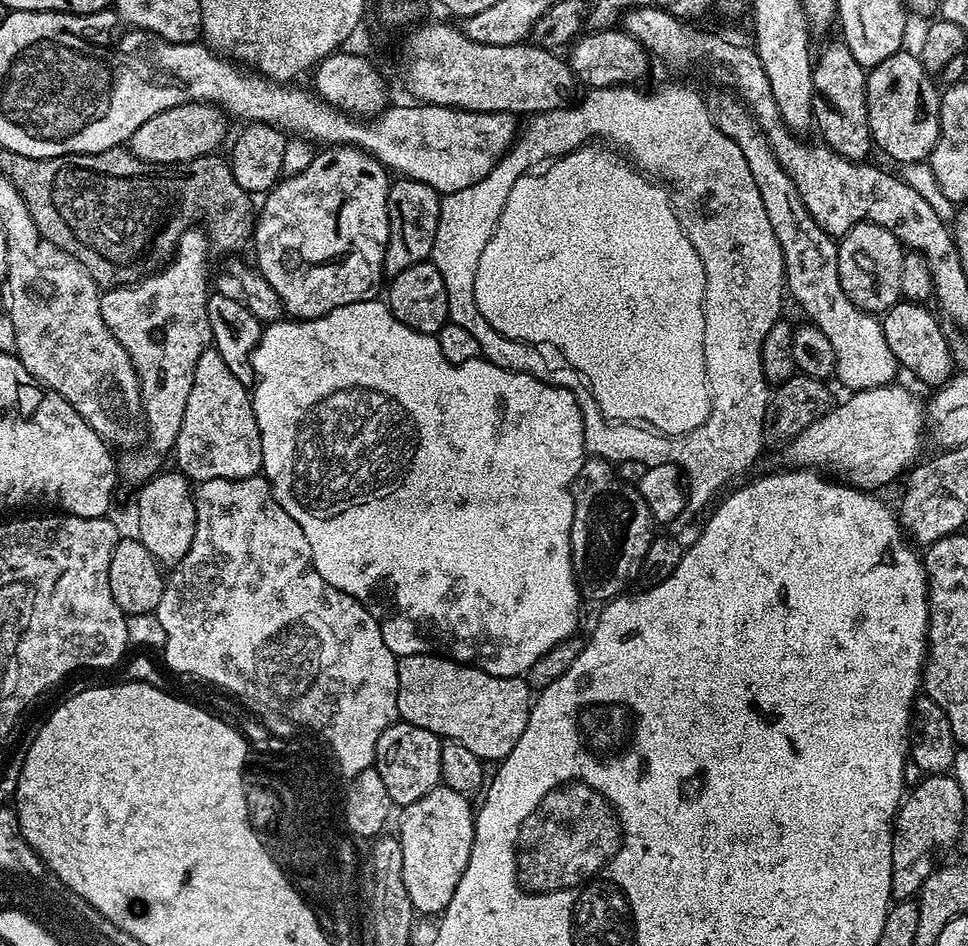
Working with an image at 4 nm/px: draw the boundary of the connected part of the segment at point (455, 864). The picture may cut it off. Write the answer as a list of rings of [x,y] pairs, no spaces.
[[[438,786],[430,790],[430,794],[418,798],[418,802],[403,805],[401,812],[404,813],[400,816],[400,832],[398,832],[402,848],[402,877],[415,911],[421,917],[422,915],[439,917],[446,910],[446,906],[450,906],[454,890],[458,890],[458,882],[466,870],[466,862],[470,862],[470,850],[474,846],[476,818],[472,803],[469,797],[458,790]]]

